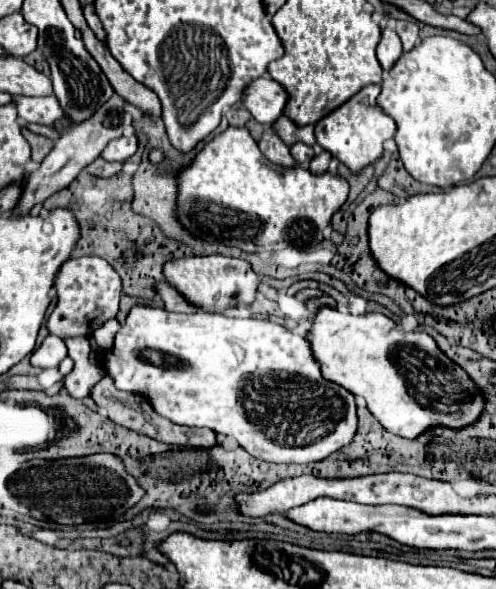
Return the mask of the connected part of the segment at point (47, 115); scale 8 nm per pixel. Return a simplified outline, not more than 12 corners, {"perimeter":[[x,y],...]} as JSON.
{"perimeter":[[56,96],[16,98],[24,122],[52,126],[72,120]]}

